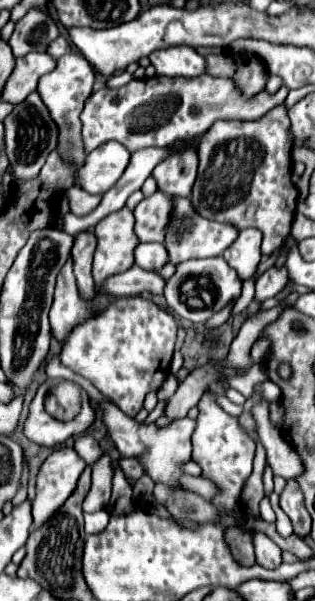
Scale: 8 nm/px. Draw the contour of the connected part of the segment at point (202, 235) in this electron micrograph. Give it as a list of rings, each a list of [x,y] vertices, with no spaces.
[[[173,197],[175,201],[175,211],[171,215],[171,223],[167,227],[167,237],[165,237],[165,247],[169,247],[169,259],[173,265],[179,265],[187,259],[201,259],[201,257],[217,257],[221,255],[235,239],[237,239],[237,229],[225,223],[213,223],[201,215],[195,213],[191,207],[189,199],[179,199]]]

